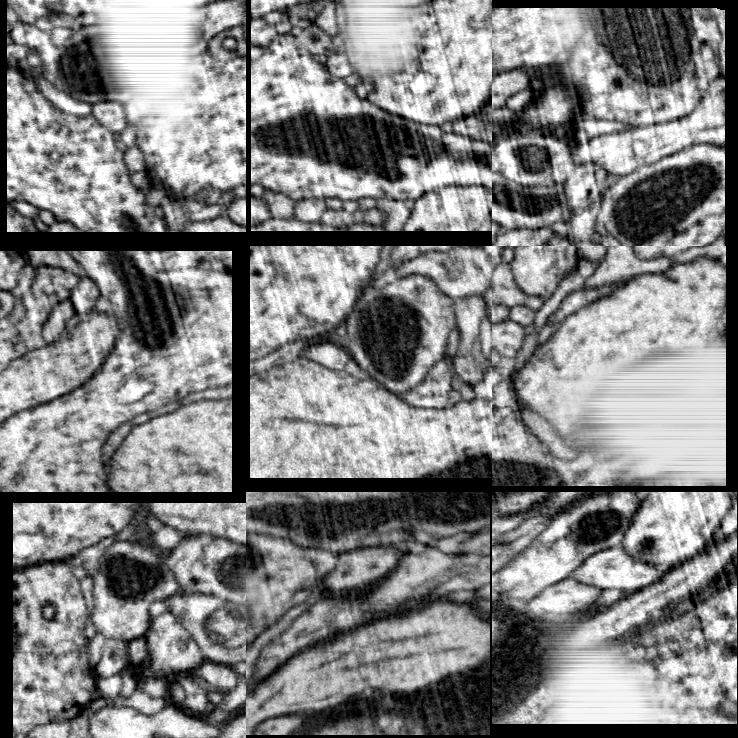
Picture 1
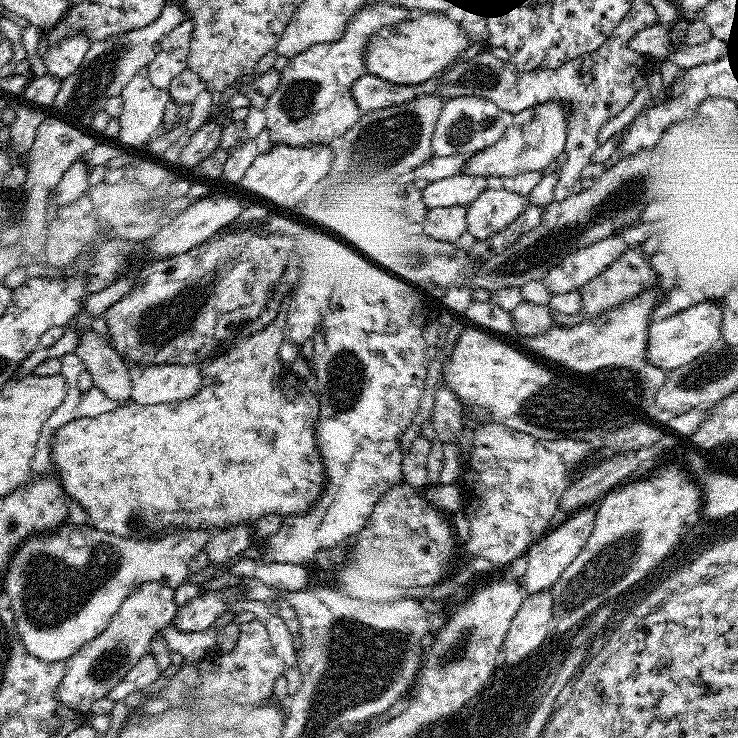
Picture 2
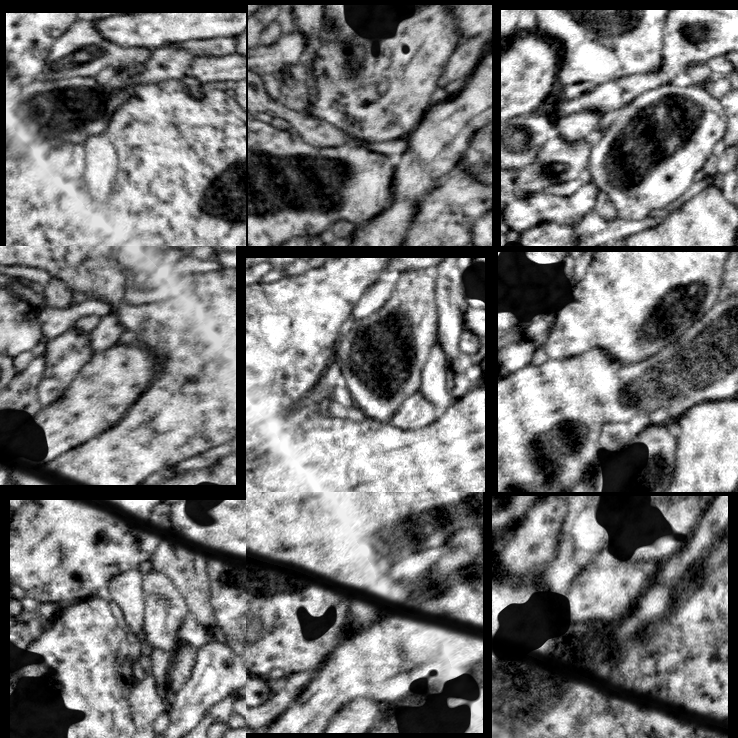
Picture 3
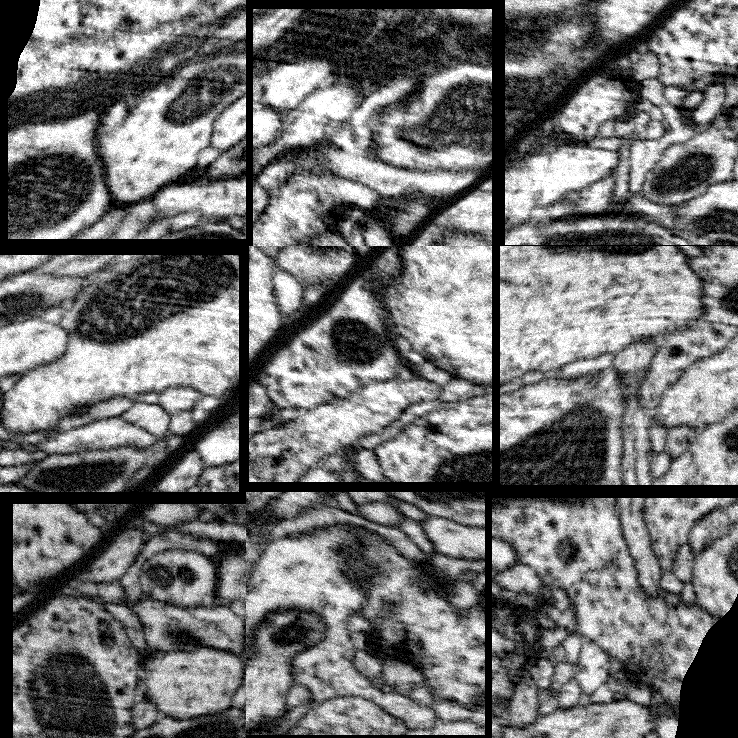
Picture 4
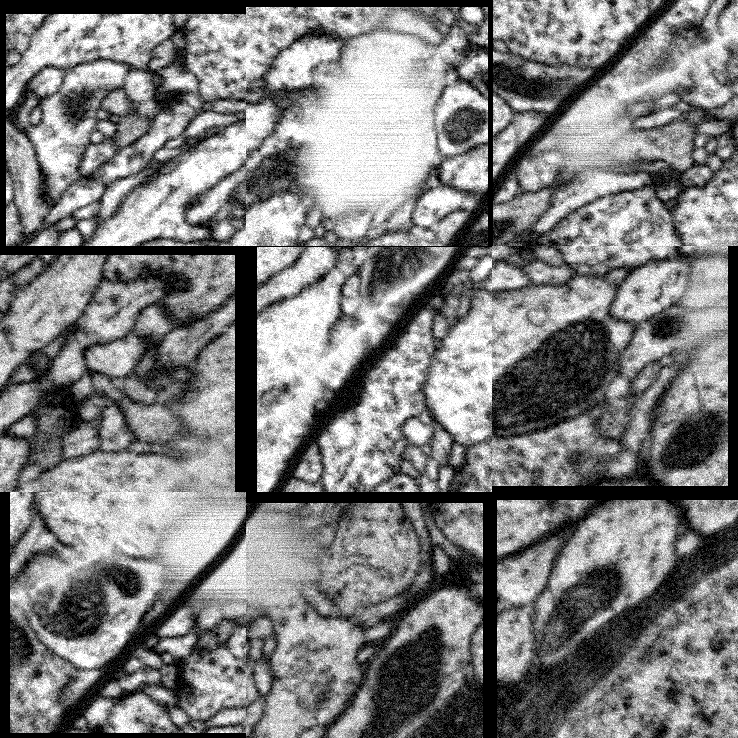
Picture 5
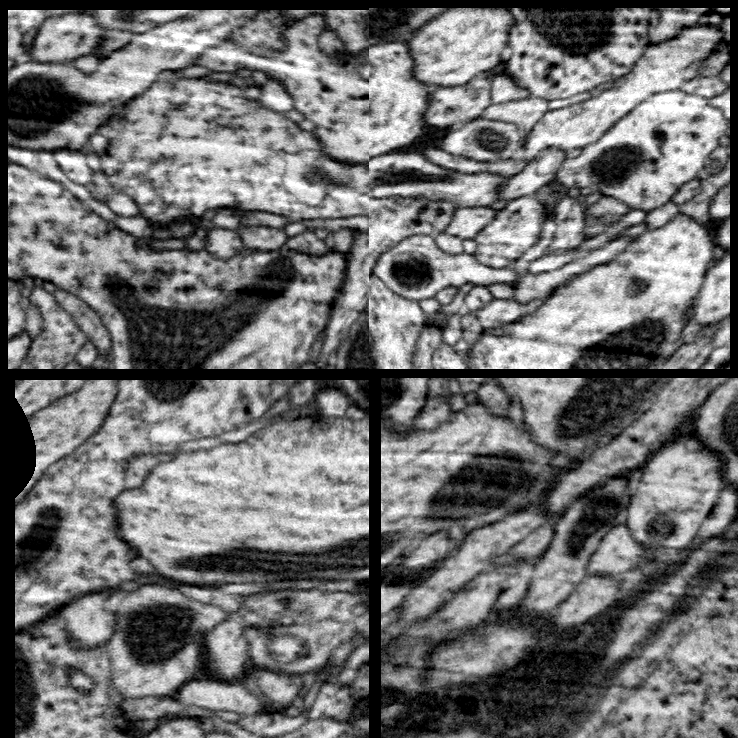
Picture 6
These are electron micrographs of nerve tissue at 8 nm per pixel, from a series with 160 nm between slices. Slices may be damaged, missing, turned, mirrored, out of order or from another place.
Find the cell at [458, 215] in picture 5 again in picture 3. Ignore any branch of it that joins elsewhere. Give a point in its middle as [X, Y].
[519, 215]

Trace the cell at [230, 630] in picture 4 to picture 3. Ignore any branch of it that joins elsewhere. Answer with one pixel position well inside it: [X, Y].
[463, 61]

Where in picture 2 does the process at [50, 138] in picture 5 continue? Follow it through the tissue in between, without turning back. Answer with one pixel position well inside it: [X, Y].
[108, 67]

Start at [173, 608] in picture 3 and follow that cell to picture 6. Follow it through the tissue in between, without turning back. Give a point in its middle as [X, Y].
[155, 649]

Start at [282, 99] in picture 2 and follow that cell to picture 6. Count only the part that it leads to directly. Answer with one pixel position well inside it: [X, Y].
[347, 18]

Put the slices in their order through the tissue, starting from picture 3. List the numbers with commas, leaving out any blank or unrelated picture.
3, 1, 6, 4, 2, 5

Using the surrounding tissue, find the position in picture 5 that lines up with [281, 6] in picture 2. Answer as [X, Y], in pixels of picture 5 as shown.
[287, 18]

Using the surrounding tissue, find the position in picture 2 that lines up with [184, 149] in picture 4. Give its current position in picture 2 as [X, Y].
[635, 497]

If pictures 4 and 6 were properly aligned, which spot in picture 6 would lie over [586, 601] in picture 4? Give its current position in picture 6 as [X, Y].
[109, 239]

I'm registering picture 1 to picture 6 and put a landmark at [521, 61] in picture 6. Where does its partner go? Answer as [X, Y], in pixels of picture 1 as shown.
[563, 67]

